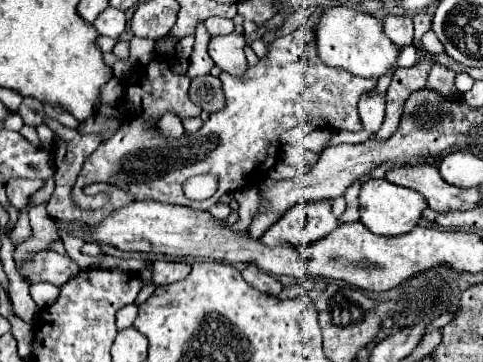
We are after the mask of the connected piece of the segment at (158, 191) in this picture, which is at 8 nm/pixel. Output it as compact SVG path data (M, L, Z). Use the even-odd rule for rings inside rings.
M299 27L285 37L277 37L269 45L267 55L249 67L243 77L221 73L219 79L227 105L223 111L211 113L197 133L183 135L179 141L167 141L159 133L149 135L149 123L141 119L123 121L119 131L85 159L75 187L81 189L93 181L109 181L135 195L137 201L153 199L193 209L209 209L221 195L257 187L269 177L281 151L279 137L287 129L309 123L329 131L361 131L363 123L357 113L357 101L361 93L377 85L377 81L325 65L317 57L315 31L311 27ZM207 173L219 179L215 195L205 201L187 199L183 183L189 177Z

